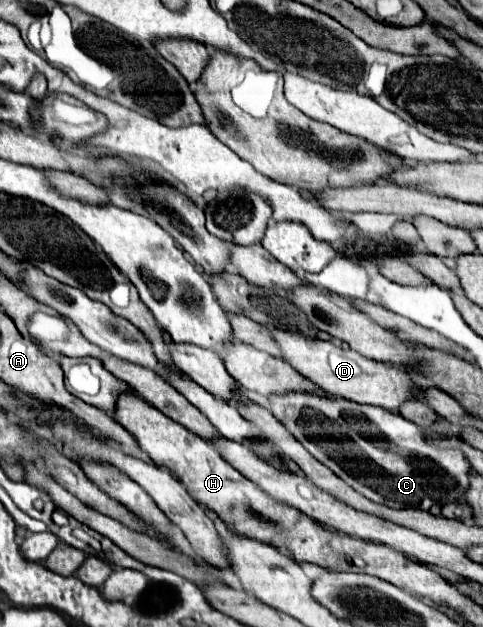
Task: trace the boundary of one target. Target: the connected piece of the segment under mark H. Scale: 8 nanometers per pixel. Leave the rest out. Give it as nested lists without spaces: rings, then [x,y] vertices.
[[[128,395],[128,399],[120,399],[120,415],[116,415],[116,421],[122,423],[140,443],[140,449],[160,467],[168,467],[182,483],[186,485],[188,493],[208,509],[216,511],[226,523],[236,523],[238,531],[250,535],[256,529],[256,521],[250,517],[250,511],[256,513],[278,513],[278,507],[270,497],[266,497],[254,483],[250,483],[244,475],[240,475],[234,467],[230,467],[220,453],[206,443],[206,439],[200,439],[196,433],[188,431],[180,423],[166,417],[162,411],[146,403],[144,399],[136,399]]]

